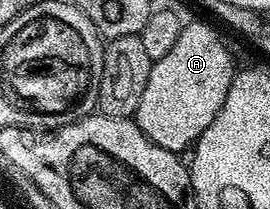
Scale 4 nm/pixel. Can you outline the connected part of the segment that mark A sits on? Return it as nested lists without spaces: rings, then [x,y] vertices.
[[[200,18],[184,26],[178,34],[178,42],[162,58],[153,60],[150,78],[146,78],[146,90],[142,90],[142,102],[134,117],[136,124],[162,150],[184,154],[195,145],[196,140],[214,122],[222,102],[232,85],[234,67],[232,56],[224,40]]]

